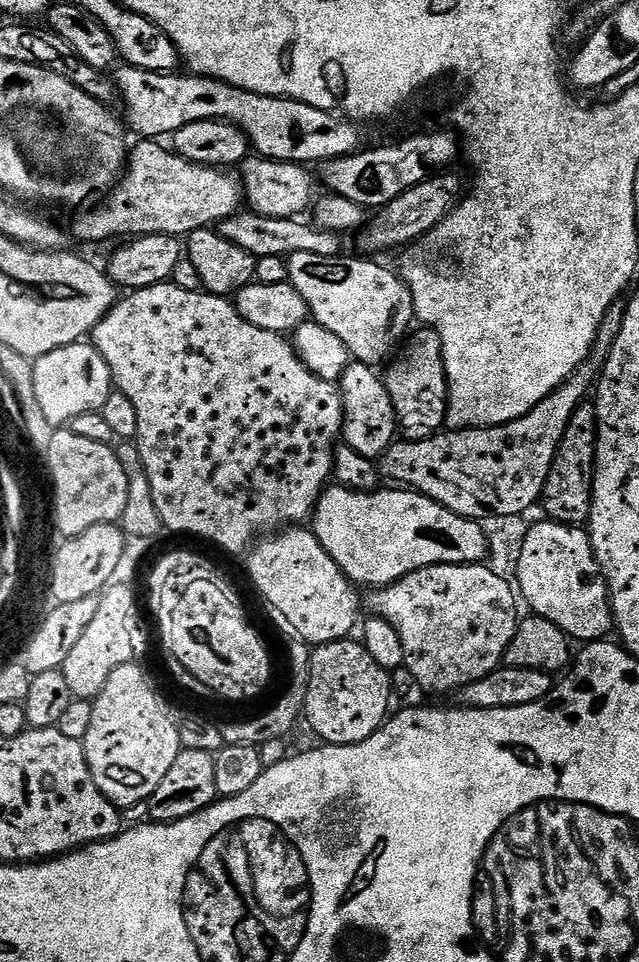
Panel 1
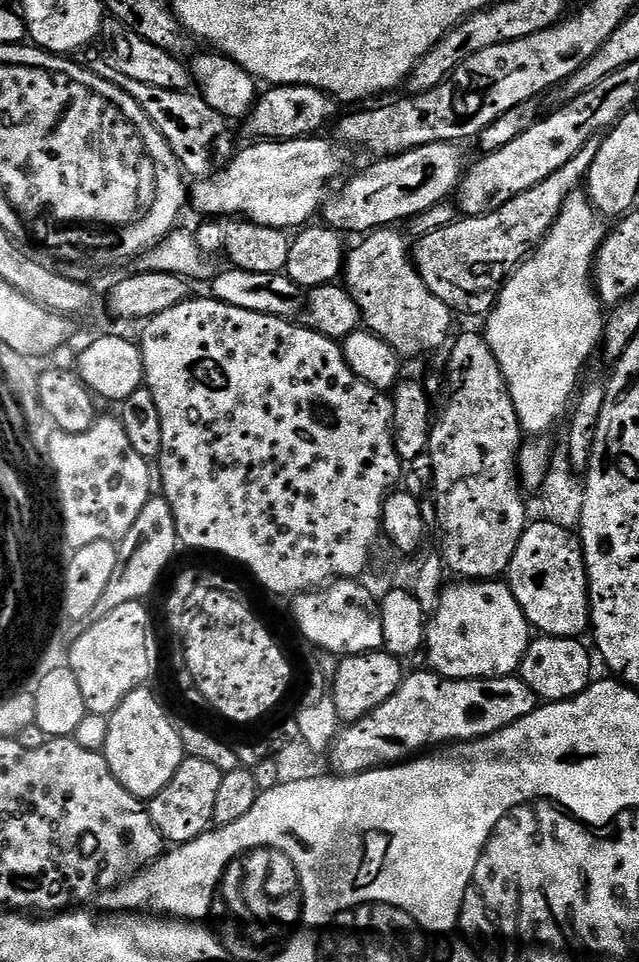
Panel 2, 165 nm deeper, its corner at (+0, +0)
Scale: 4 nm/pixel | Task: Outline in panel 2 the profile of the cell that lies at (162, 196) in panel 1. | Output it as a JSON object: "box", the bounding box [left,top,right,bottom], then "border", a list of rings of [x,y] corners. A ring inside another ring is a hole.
{"box":[190,135,345,230],"border":[[[319,135],[305,136],[302,140],[261,140],[259,142],[252,142],[249,148],[244,148],[236,157],[233,155],[227,161],[228,168],[221,167],[219,170],[212,173],[207,178],[200,178],[195,181],[196,184],[191,185],[190,188],[190,204],[197,208],[200,212],[205,212],[203,215],[208,218],[243,218],[245,220],[252,220],[256,224],[262,226],[270,226],[271,228],[279,228],[281,230],[300,230],[309,223],[314,212],[319,213],[322,205],[326,199],[326,193],[329,191],[328,180],[332,180],[344,168],[344,152],[345,149],[339,143],[333,142],[331,139],[320,140]]]}

